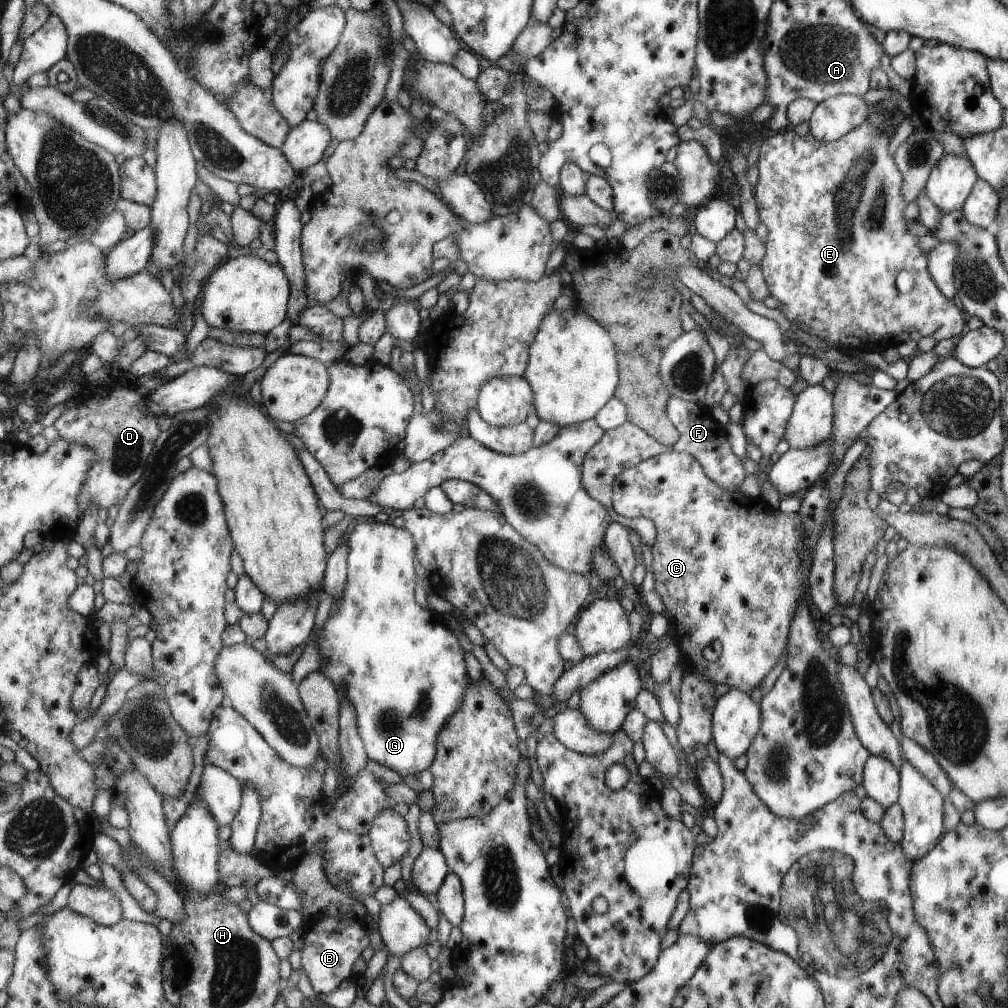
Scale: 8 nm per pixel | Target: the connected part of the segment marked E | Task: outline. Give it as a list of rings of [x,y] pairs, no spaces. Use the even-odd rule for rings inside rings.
[[[865,120],[862,122],[861,125],[856,126],[854,129],[851,129],[849,133],[844,134],[841,138],[838,138],[837,141],[831,141],[828,143],[819,142],[818,140],[815,140],[809,133],[804,134],[803,136],[796,135],[794,131],[791,129],[791,126],[785,128],[785,130],[781,130],[781,132],[777,132],[776,134],[772,134],[771,137],[765,138],[766,140],[763,140],[758,153],[758,161],[756,163],[758,168],[758,181],[755,184],[755,186],[752,186],[752,194],[754,198],[754,202],[756,204],[756,210],[758,214],[758,222],[761,222],[761,224],[764,224],[766,226],[766,240],[765,240],[765,252],[763,255],[763,258],[760,260],[760,263],[758,264],[760,269],[762,270],[762,276],[764,278],[765,286],[767,290],[770,292],[770,296],[773,296],[773,298],[777,299],[777,302],[781,304],[781,308],[779,308],[779,312],[785,316],[785,312],[787,312],[787,320],[789,322],[794,322],[795,326],[799,327],[799,330],[807,332],[807,334],[810,334],[811,336],[818,336],[819,338],[822,338],[825,340],[827,346],[827,351],[830,348],[835,348],[836,350],[844,351],[845,349],[853,349],[856,351],[860,350],[869,350],[869,351],[879,351],[883,352],[886,348],[889,347],[895,347],[900,342],[903,342],[905,340],[919,340],[919,338],[923,338],[923,336],[931,336],[935,342],[939,342],[939,340],[943,340],[943,338],[950,338],[955,341],[955,336],[959,336],[959,332],[961,332],[961,328],[963,328],[963,324],[965,324],[965,314],[949,300],[949,298],[946,297],[938,289],[938,286],[934,283],[934,279],[931,278],[930,274],[927,272],[926,269],[926,254],[925,251],[919,250],[917,246],[915,246],[916,238],[913,238],[907,230],[905,230],[905,226],[903,226],[903,206],[905,206],[905,201],[903,200],[902,194],[901,194],[901,188],[902,188],[902,174],[898,171],[898,167],[895,166],[895,161],[889,154],[887,154],[887,143],[889,142],[889,137],[886,135],[883,135],[880,131],[877,131],[874,127],[870,125],[870,123]],[[902,270],[905,270],[907,274],[911,274],[913,277],[914,283],[913,286],[911,286],[911,290],[907,290],[907,292],[899,292],[897,290],[897,286],[895,286],[895,278],[897,278],[897,274],[901,272]]]

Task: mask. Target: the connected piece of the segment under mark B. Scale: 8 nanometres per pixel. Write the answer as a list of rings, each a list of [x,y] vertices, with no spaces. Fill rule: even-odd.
[[[323,917],[317,922],[301,924],[303,930],[303,948],[300,953],[300,967],[303,968],[316,994],[333,992],[341,980],[351,976],[351,964],[359,958],[363,948],[369,944],[369,938],[361,924],[353,924],[354,919]]]

